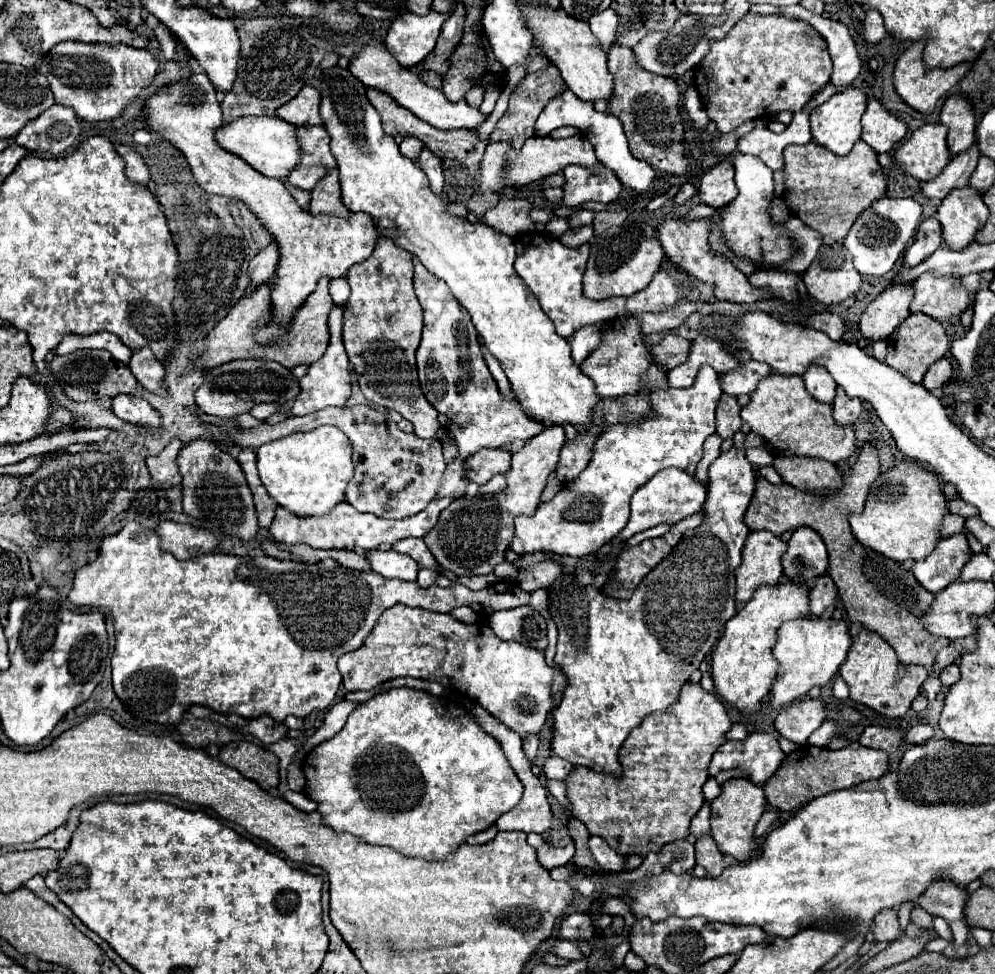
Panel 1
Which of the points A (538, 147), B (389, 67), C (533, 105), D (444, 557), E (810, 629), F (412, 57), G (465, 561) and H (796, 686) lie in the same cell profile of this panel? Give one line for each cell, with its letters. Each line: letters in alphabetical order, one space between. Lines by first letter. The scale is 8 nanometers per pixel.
A
B
C
D G
E H
F

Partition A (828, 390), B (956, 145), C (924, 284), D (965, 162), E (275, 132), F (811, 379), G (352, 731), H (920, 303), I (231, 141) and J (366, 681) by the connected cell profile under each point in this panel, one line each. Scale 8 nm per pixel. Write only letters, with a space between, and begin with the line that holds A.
A F
B
C H
D
E I
G
J

